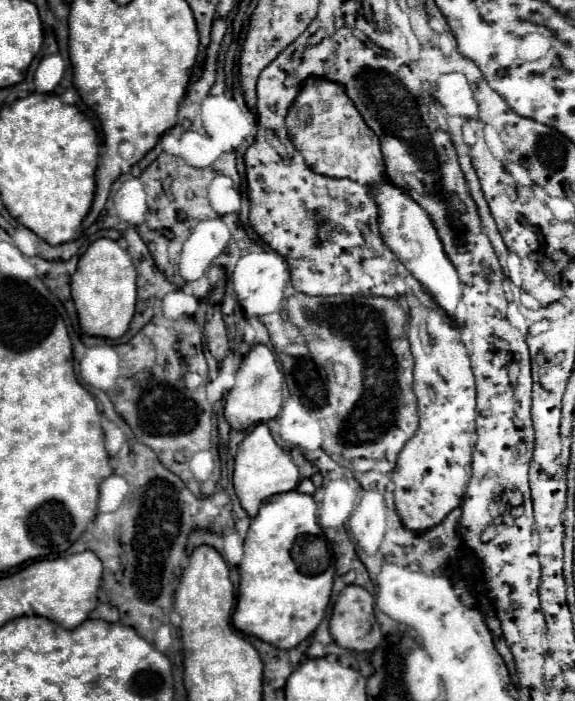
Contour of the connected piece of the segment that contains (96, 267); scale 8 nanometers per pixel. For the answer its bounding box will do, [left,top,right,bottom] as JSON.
[72,238,136,338]

